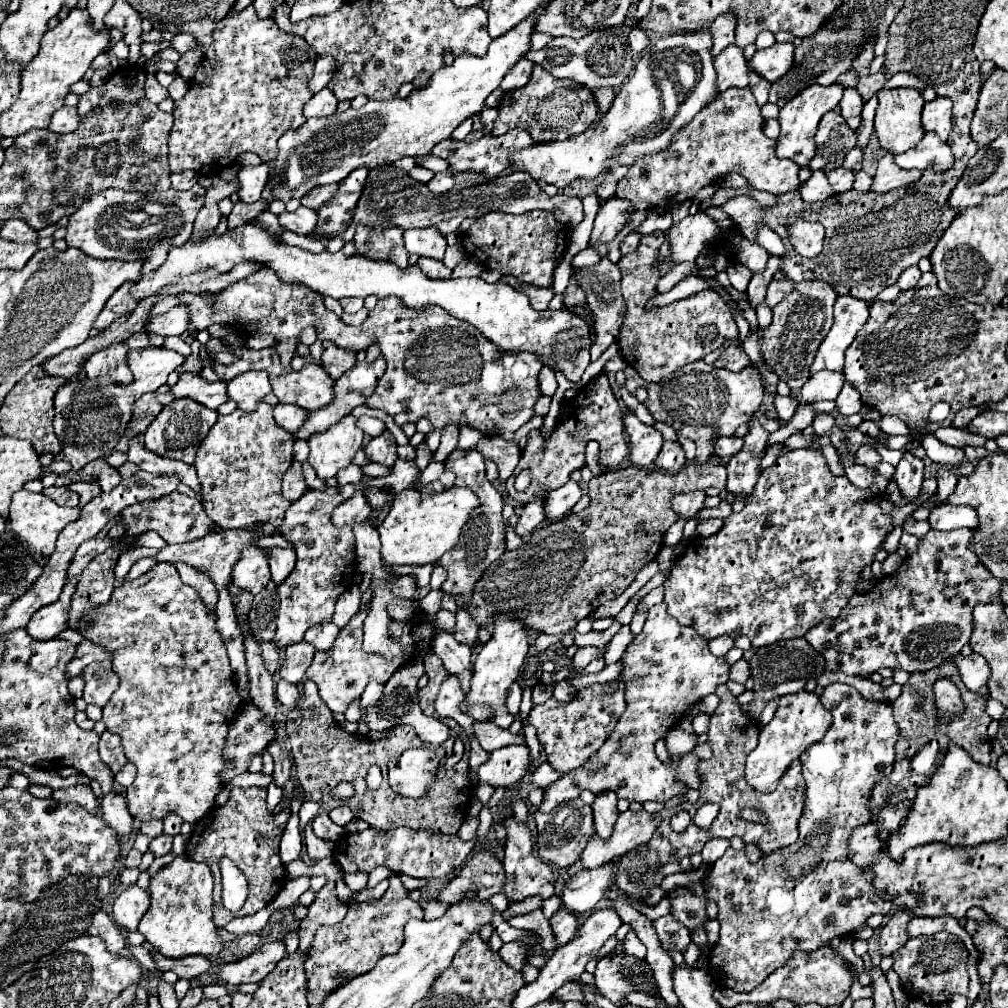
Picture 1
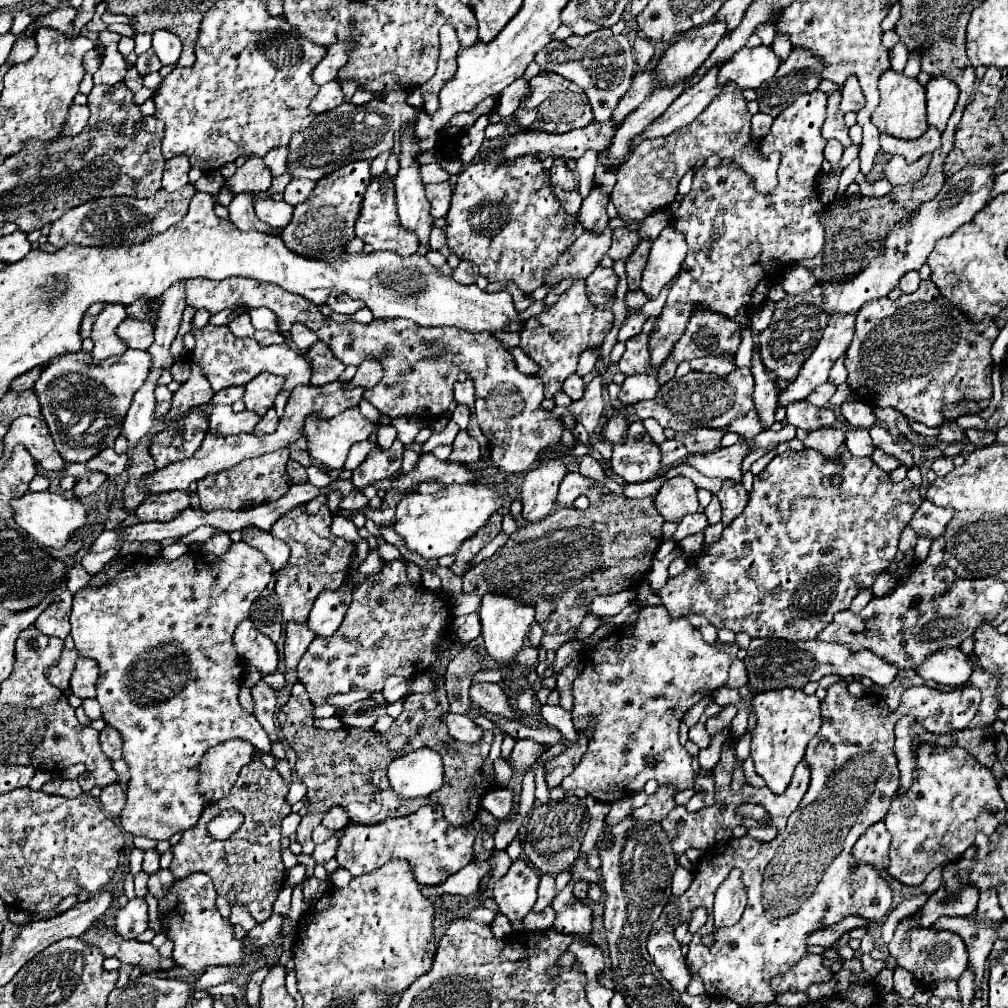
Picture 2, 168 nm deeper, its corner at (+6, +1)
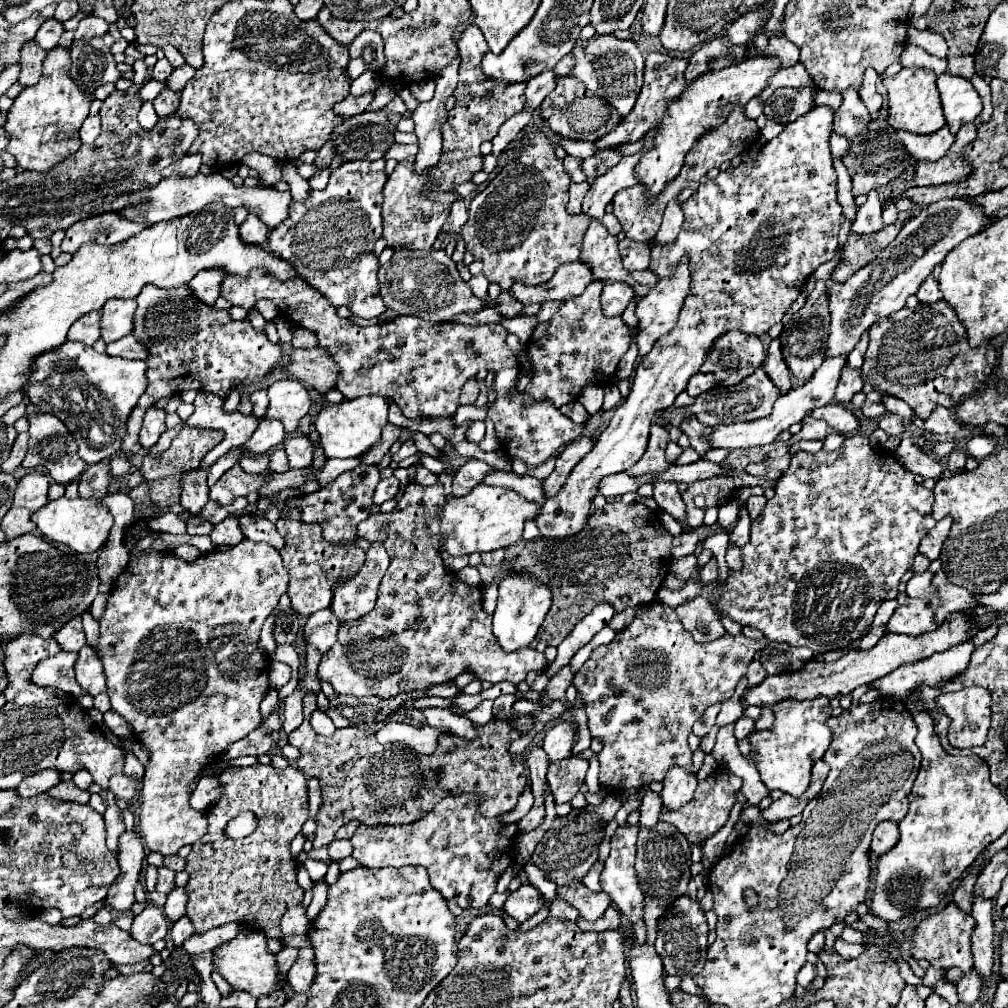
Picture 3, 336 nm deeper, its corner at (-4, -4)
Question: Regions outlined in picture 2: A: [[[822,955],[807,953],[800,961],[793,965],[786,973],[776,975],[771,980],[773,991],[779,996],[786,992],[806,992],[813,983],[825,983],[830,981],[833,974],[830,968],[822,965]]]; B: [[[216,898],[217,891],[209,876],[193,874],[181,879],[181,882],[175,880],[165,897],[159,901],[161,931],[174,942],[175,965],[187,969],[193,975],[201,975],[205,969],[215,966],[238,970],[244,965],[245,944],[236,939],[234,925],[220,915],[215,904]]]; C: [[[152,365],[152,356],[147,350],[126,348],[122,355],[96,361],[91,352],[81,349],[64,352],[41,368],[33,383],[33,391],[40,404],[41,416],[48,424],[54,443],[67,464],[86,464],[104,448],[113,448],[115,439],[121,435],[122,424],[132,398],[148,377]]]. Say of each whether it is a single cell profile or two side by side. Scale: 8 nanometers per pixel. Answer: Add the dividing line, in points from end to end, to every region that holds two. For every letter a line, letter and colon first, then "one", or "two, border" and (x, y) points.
A: one
B: one
C: one

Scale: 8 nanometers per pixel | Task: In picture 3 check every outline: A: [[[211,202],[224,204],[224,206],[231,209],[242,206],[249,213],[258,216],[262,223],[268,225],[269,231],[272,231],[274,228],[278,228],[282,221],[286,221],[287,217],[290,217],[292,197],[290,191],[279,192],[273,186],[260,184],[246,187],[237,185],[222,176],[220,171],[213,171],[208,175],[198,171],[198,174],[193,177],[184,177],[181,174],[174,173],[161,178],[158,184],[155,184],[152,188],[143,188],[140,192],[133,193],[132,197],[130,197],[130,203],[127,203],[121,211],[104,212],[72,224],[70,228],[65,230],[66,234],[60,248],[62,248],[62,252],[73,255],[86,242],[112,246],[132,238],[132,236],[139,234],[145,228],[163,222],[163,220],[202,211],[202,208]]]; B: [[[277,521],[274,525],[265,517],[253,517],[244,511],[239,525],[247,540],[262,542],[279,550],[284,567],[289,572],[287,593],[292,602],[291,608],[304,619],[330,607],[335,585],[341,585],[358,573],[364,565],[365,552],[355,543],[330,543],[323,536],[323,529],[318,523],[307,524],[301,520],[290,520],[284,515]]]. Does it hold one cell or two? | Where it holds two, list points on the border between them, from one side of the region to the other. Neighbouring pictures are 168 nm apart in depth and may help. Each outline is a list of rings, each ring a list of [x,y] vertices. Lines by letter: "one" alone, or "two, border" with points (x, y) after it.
A: two, border (120, 213), (129, 219), (149, 225)
B: two, border (275, 525), (274, 527), (284, 543), (279, 551)

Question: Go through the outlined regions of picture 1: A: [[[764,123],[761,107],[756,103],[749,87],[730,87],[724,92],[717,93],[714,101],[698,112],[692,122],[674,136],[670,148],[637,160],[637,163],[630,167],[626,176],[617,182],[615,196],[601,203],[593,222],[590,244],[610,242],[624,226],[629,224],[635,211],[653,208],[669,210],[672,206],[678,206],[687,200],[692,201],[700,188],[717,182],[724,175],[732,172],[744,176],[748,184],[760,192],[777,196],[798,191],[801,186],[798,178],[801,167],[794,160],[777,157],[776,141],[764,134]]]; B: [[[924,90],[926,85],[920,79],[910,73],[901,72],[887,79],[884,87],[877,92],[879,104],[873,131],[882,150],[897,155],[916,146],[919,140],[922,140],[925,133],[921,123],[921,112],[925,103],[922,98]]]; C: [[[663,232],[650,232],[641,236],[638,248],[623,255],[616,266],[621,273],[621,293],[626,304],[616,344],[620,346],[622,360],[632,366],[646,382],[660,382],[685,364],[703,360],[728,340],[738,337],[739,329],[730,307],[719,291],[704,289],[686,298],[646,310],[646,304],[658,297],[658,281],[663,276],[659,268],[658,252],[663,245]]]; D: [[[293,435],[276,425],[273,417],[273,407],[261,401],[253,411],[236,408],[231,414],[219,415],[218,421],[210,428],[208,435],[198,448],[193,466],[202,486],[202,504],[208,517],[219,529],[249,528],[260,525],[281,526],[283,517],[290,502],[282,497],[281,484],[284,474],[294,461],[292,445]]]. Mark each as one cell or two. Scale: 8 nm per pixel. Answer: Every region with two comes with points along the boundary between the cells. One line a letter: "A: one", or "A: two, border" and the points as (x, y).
A: two, border (615, 195), (626, 198), (634, 211)
B: two, border (882, 87), (888, 89), (894, 87), (914, 87), (921, 95)
C: one
D: one

